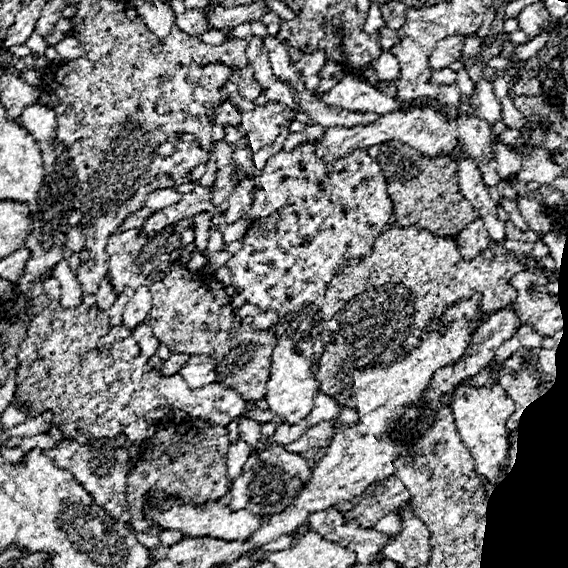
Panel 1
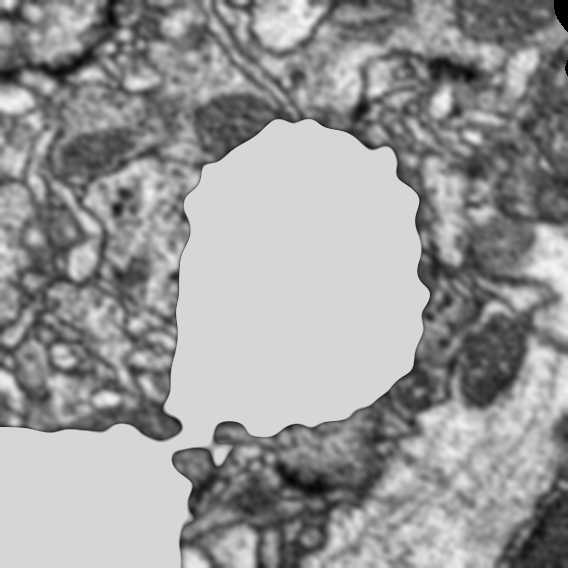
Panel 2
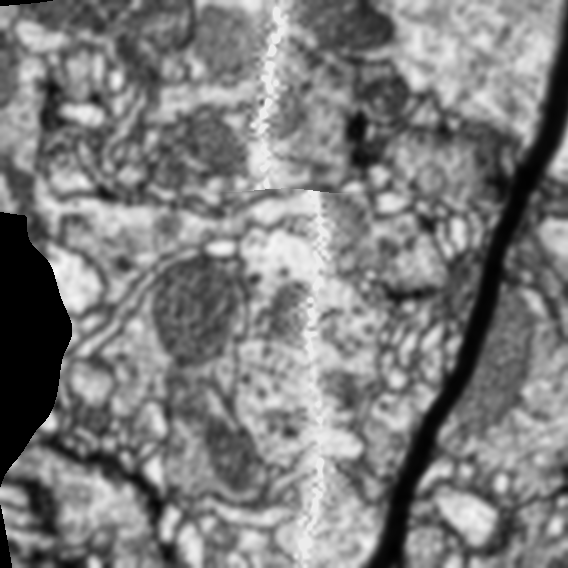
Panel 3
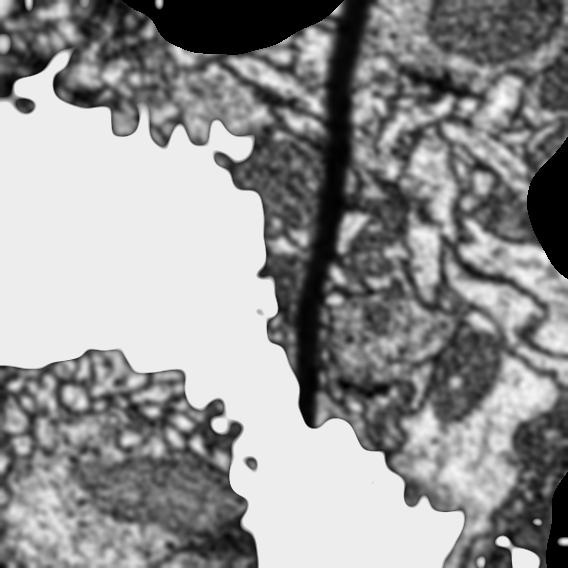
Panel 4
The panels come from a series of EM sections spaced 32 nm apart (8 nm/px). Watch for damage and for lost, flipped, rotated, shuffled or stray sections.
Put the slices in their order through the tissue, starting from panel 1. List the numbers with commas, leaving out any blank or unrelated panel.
1, 4, 2, 3

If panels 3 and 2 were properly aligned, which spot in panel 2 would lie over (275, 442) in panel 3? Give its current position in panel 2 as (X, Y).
(109, 195)

